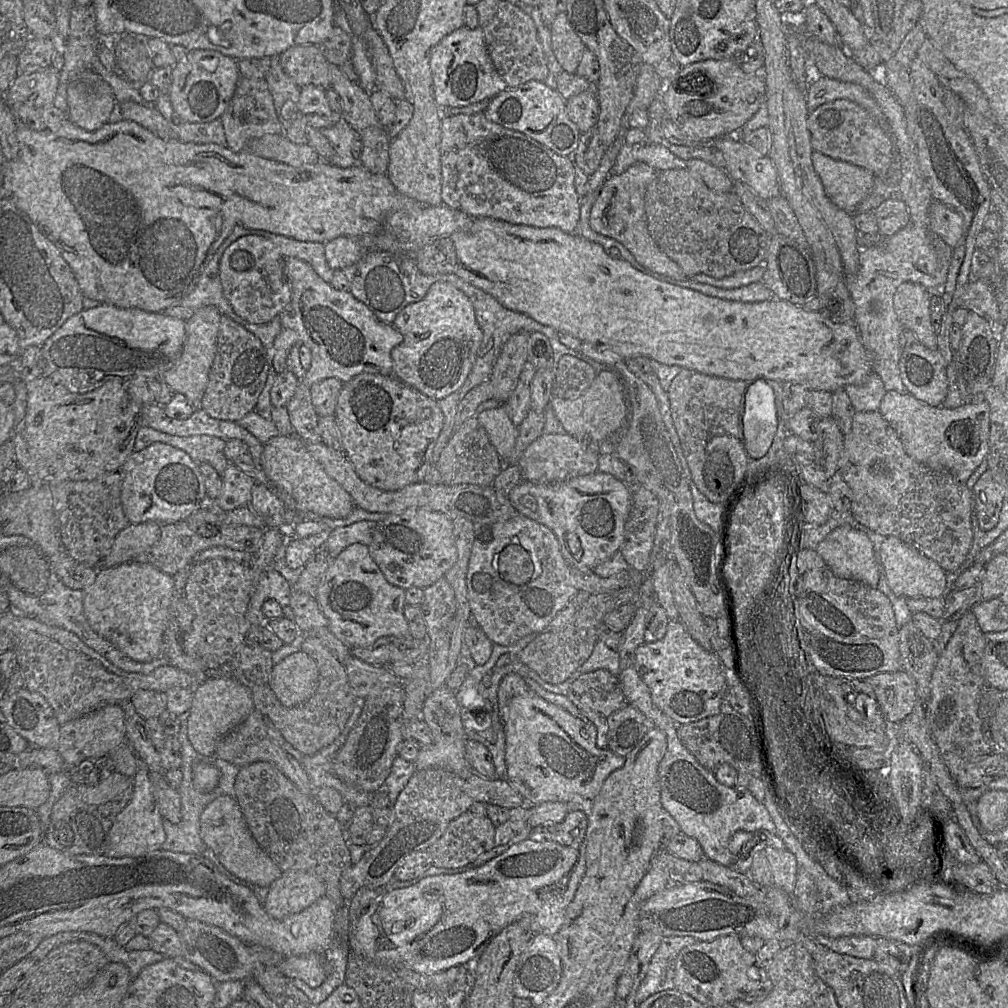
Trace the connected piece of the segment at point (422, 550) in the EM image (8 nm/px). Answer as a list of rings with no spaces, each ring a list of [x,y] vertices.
[[[408,508],[401,514],[388,514],[378,522],[369,547],[388,582],[405,590],[431,586],[445,577],[457,560],[453,520],[426,508]]]

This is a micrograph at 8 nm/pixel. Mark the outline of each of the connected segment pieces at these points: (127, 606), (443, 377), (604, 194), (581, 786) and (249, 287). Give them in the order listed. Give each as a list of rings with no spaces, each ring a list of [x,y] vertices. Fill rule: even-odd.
[[[130,561],[115,567],[99,568],[94,583],[84,590],[85,616],[97,634],[112,642],[126,656],[138,662],[150,662],[162,656],[163,634],[173,591],[173,577],[148,563]]]
[[[435,282],[422,300],[404,308],[392,325],[403,336],[403,341],[391,351],[393,375],[397,379],[436,401],[460,390],[471,371],[483,336],[471,301],[462,291],[448,282]]]
[[[639,162],[621,174],[610,175],[600,187],[592,205],[589,225],[594,232],[620,242],[643,267],[676,280],[685,280],[688,278],[682,269],[658,247],[648,231],[645,192],[659,172],[661,171]]]
[[[533,692],[528,696],[513,697],[508,709],[509,716],[505,725],[507,780],[530,805],[545,802],[567,803],[574,798],[593,800],[605,779],[625,763],[625,757],[618,756],[607,748],[600,749],[596,746],[597,730],[592,723],[572,716]]]
[[[242,236],[230,244],[221,257],[219,276],[224,297],[234,313],[248,323],[267,323],[290,302],[284,257],[271,240],[262,236]]]

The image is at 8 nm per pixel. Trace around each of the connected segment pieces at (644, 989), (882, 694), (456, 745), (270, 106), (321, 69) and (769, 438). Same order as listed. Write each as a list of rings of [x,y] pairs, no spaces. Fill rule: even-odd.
[[[670,936],[662,939],[636,992],[637,1005],[655,993],[675,988],[673,979],[676,958],[682,949],[696,942],[698,940],[691,936]]]
[[[905,670],[878,673],[864,681],[873,689],[887,721],[901,722],[913,712],[916,682]]]
[[[443,685],[428,694],[422,709],[422,719],[431,730],[432,743],[420,748],[416,760],[413,762],[415,769],[443,768],[462,778],[468,778],[474,773],[465,754],[468,736],[461,719],[461,707],[455,694],[447,685]]]
[[[239,74],[234,94],[220,120],[225,131],[226,146],[235,152],[243,150],[250,139],[284,132],[265,78],[242,78]]]
[[[318,45],[292,46],[278,56],[284,72],[298,86],[316,85],[330,87],[329,63]]]
[[[764,379],[748,385],[743,404],[743,445],[747,456],[763,458],[777,434],[779,418],[773,389]]]

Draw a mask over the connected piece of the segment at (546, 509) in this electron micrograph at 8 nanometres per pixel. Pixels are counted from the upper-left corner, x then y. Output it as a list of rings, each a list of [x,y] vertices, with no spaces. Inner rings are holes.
[[[595,471],[548,484],[522,480],[508,497],[519,513],[554,533],[569,566],[592,570],[619,551],[624,541],[624,526],[631,509],[632,493],[623,481],[611,474]]]

